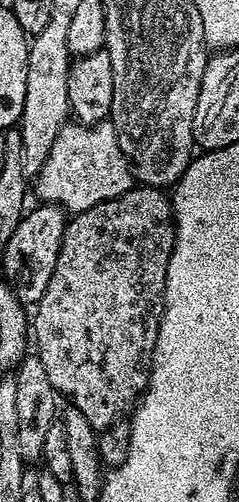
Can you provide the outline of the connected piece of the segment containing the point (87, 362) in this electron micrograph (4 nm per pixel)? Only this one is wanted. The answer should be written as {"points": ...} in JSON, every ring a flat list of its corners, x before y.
{"points":[[143,185,137,186,135,189,122,193,118,197,113,199,106,199,94,205,90,209,85,211,77,211,65,222,64,225,64,236,60,239,60,252,58,253,58,261,54,265,54,273,50,277,50,285,46,285,46,293,42,293,42,301,36,304,34,308,34,314,30,319,30,331,36,334,36,347,35,350,38,352,42,365,46,365,46,374,50,377,50,385,54,385,54,389,61,396,69,395,71,406,77,407,77,409,84,414,86,421,90,421,90,425,97,432,106,432,108,428,116,420,125,418,133,410,134,404,139,400,140,396,143,395,145,387,148,385,148,373,152,369,152,354,154,353,154,345,158,341,158,329,160,328,160,316,164,313,164,290,166,289,166,273,168,272,168,262,172,256,172,250,176,244,176,224,172,218,172,201,171,198,163,190,157,187,146,187]]}

